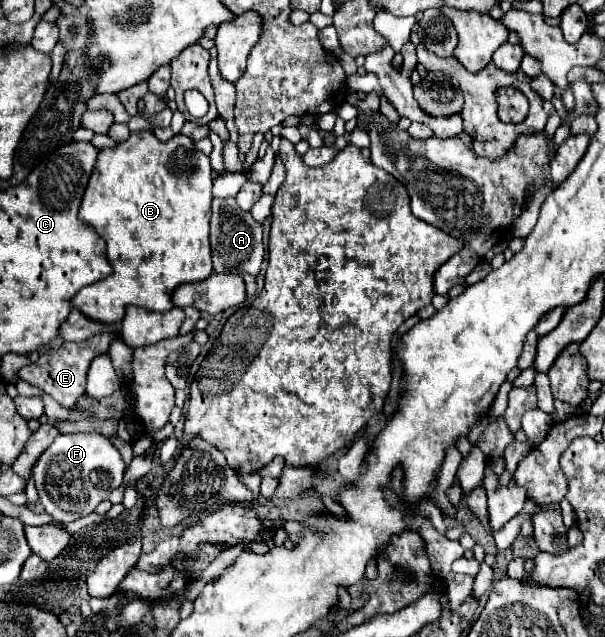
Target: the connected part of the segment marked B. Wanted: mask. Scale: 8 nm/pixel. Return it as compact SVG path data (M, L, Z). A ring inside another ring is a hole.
M152 130L132 132L130 138L114 148L100 148L92 178L88 180L82 204L80 220L96 230L108 246L108 260L112 266L112 276L82 288L74 298L72 306L86 314L90 320L104 324L118 324L124 318L124 306L136 304L150 310L170 310L170 294L190 282L202 282L212 274L212 258L208 244L208 222L210 222L210 202L212 202L212 182L214 170L210 158L196 150L194 140L176 134L168 142L160 142Z

